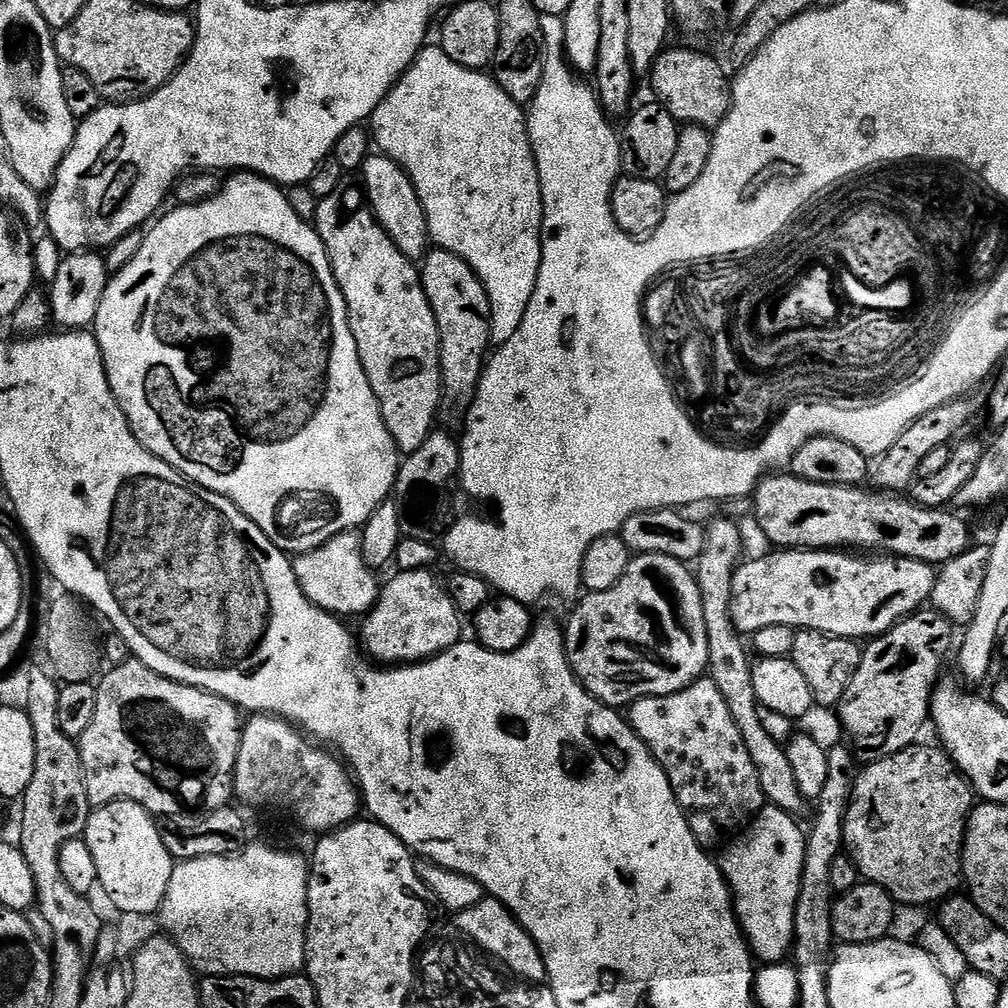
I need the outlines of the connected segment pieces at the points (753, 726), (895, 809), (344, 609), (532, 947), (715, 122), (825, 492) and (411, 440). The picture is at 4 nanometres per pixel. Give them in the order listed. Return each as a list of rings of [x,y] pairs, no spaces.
[[[735,519],[707,521],[704,534],[704,549],[700,559],[695,561],[694,575],[698,582],[698,590],[702,594],[702,618],[706,621],[706,638],[708,639],[707,679],[718,686],[722,698],[726,698],[726,706],[730,706],[730,714],[734,718],[734,726],[742,733],[742,742],[746,742],[746,750],[750,750],[750,758],[758,770],[758,782],[762,782],[762,794],[771,807],[781,808],[797,818],[809,815],[810,801],[798,790],[798,781],[794,779],[794,769],[790,766],[790,758],[784,753],[785,745],[779,744],[766,729],[762,727],[760,704],[754,694],[754,674],[752,673],[753,657],[745,637],[737,630],[732,621],[732,591],[734,590],[734,574],[741,563],[740,551],[744,548],[744,540],[740,537],[740,528]]]
[[[917,742],[911,748],[903,748],[898,754],[890,754],[883,756],[881,760],[874,760],[865,763],[864,769],[855,773],[852,781],[852,792],[848,798],[848,809],[844,814],[844,848],[847,855],[852,857],[852,860],[858,866],[861,877],[869,884],[877,884],[882,886],[882,890],[886,890],[892,895],[893,900],[897,905],[904,904],[933,904],[939,905],[941,902],[948,899],[957,891],[956,887],[961,887],[962,884],[962,849],[964,846],[964,833],[968,826],[968,816],[974,807],[974,793],[972,785],[964,779],[952,759],[948,757],[947,752],[939,746],[924,744],[925,742]]]
[[[341,530],[325,544],[315,545],[308,552],[299,553],[292,569],[306,598],[332,615],[344,618],[354,614],[365,615],[371,611],[379,596],[377,573],[368,567],[362,554],[359,535],[352,530]]]
[[[485,898],[478,906],[470,906],[466,910],[455,913],[455,931],[467,938],[473,945],[477,944],[484,952],[489,952],[500,964],[505,964],[516,975],[520,982],[539,985],[547,981],[546,966],[534,938],[512,917],[510,910],[502,906],[502,902]]]
[[[665,47],[650,73],[655,103],[661,104],[681,125],[696,124],[715,130],[728,116],[732,105],[732,80],[712,56],[692,48]]]
[[[769,474],[756,485],[754,516],[756,512],[765,538],[780,550],[881,548],[881,553],[896,558],[939,566],[958,558],[973,543],[971,530],[955,511],[924,508],[896,494],[864,490],[815,484],[791,474]]]
[[[339,195],[328,196],[316,206],[314,227],[326,246],[326,254],[330,258],[330,266],[334,270],[334,278],[342,290],[342,298],[346,302],[350,334],[354,334],[354,342],[358,342],[358,358],[362,362],[362,370],[366,370],[366,378],[370,378],[370,390],[374,390],[374,398],[378,398],[378,406],[382,410],[382,418],[386,422],[386,430],[390,430],[390,438],[394,438],[401,453],[407,454],[418,450],[422,442],[434,431],[440,411],[440,331],[434,318],[434,310],[424,293],[420,281],[419,267],[394,246],[390,234],[382,230],[376,215],[370,210],[352,212],[344,216],[340,209]]]

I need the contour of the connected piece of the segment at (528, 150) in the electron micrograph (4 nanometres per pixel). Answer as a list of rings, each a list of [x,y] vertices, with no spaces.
[[[425,46],[416,56],[416,61],[405,70],[404,77],[389,92],[386,99],[374,110],[370,121],[370,135],[375,147],[383,155],[392,159],[396,164],[404,167],[404,173],[414,182],[414,190],[418,190],[418,202],[422,202],[422,210],[426,214],[428,235],[436,248],[446,250],[458,258],[462,258],[474,270],[474,274],[482,282],[486,290],[486,298],[490,302],[488,325],[492,335],[491,343],[499,346],[510,342],[510,338],[522,326],[522,317],[526,314],[526,306],[530,306],[530,298],[534,298],[534,286],[538,282],[538,270],[542,262],[542,246],[540,245],[540,227],[544,217],[542,206],[542,186],[538,178],[538,166],[534,162],[534,154],[528,137],[528,118],[525,109],[487,71],[475,68],[463,68],[454,62],[438,46]]]

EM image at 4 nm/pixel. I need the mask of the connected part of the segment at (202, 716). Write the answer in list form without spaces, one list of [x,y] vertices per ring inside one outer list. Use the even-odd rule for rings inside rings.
[[[129,658],[125,664],[117,664],[107,669],[105,674],[96,684],[98,694],[98,707],[94,710],[94,718],[90,726],[78,738],[80,757],[82,758],[82,774],[86,786],[86,798],[93,809],[101,808],[107,804],[113,804],[115,800],[129,800],[138,806],[142,806],[154,818],[161,816],[183,816],[185,814],[203,814],[213,812],[219,808],[229,807],[234,796],[236,783],[236,763],[238,762],[238,746],[242,731],[241,709],[230,703],[226,698],[214,695],[213,692],[204,692],[201,688],[195,688],[189,684],[179,684],[177,680],[166,678],[142,661]]]

